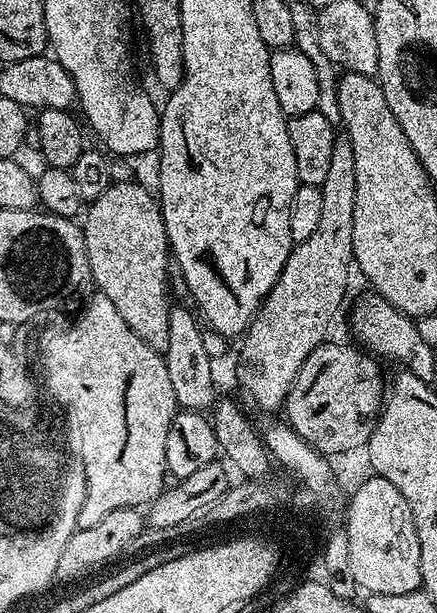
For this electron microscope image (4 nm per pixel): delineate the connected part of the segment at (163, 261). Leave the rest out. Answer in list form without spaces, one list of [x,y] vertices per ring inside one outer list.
[[[117,181],[101,197],[92,200],[88,209],[82,224],[83,239],[86,241],[88,264],[91,265],[98,292],[109,297],[109,301],[116,306],[117,313],[120,313],[137,337],[156,351],[165,353],[169,345],[171,301],[167,291],[167,269],[171,267],[171,254],[158,198],[137,183]]]

